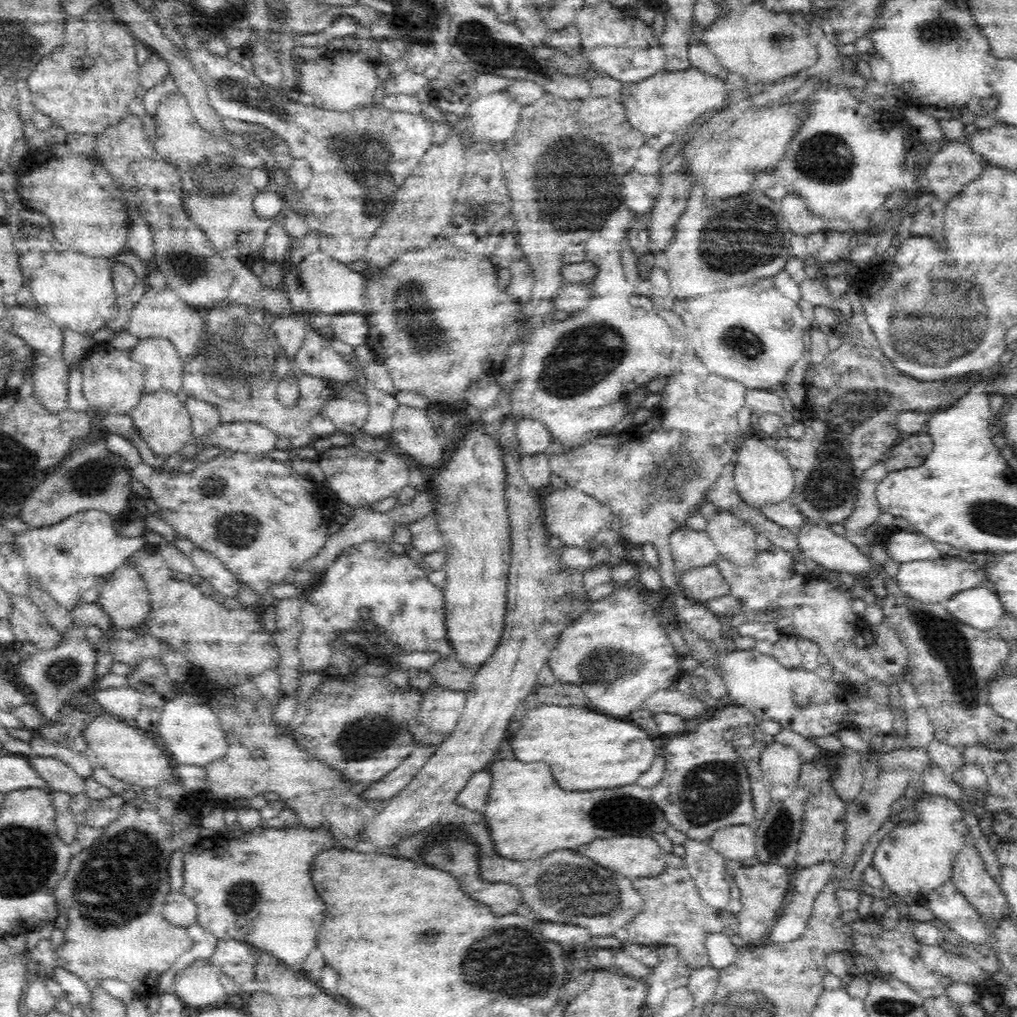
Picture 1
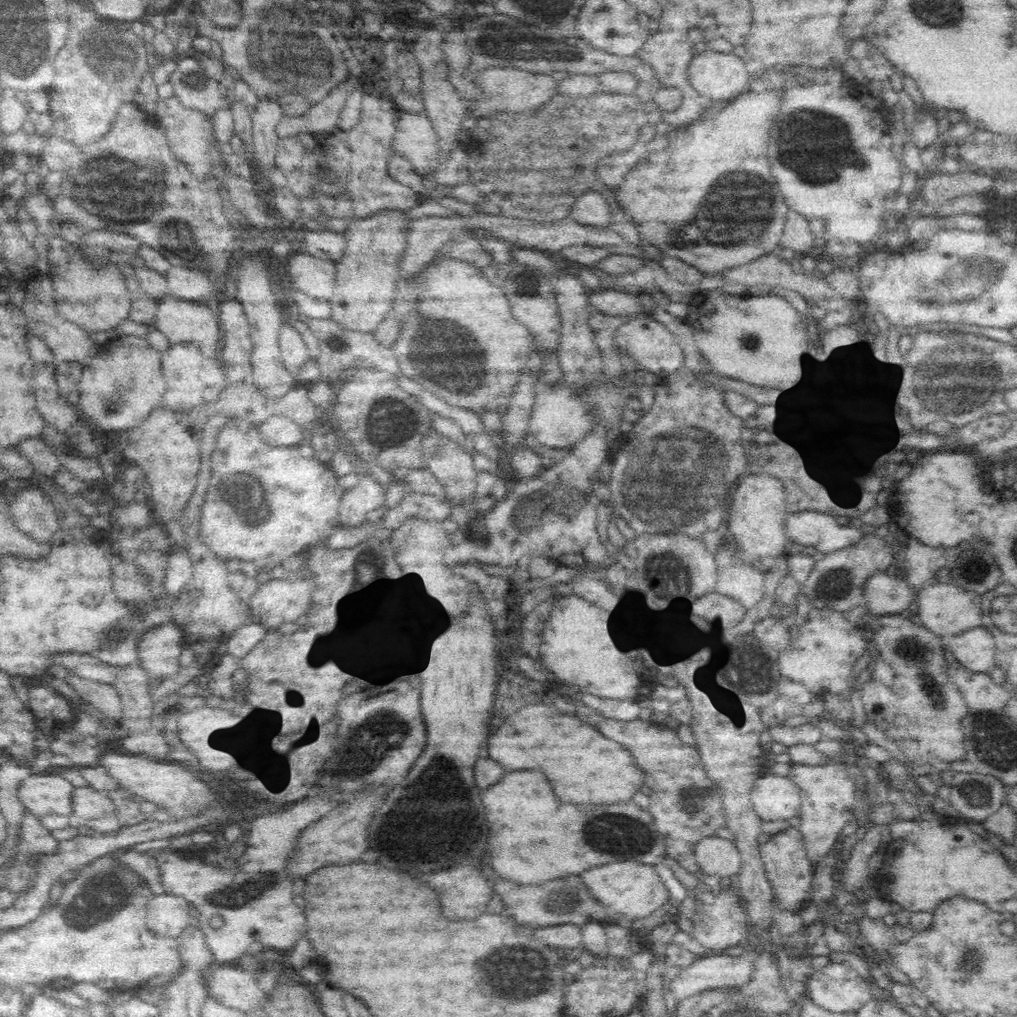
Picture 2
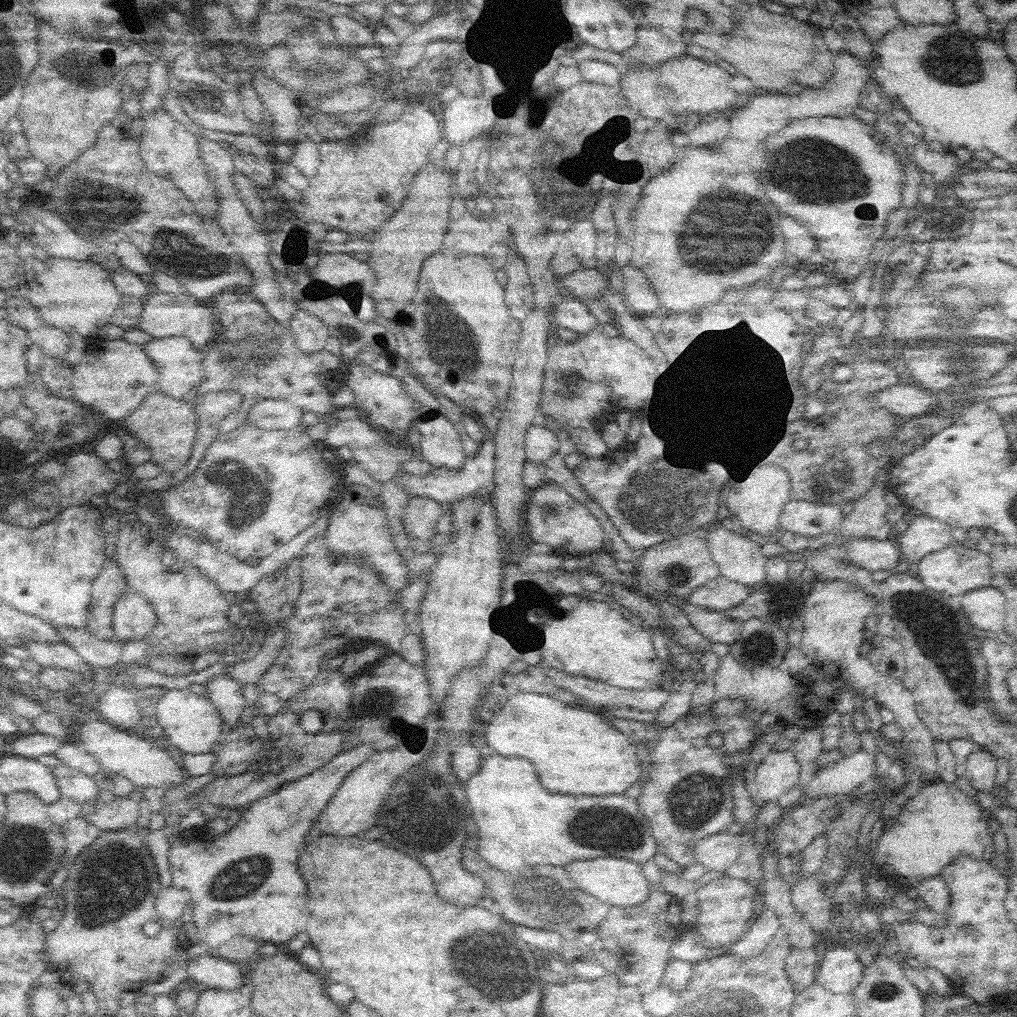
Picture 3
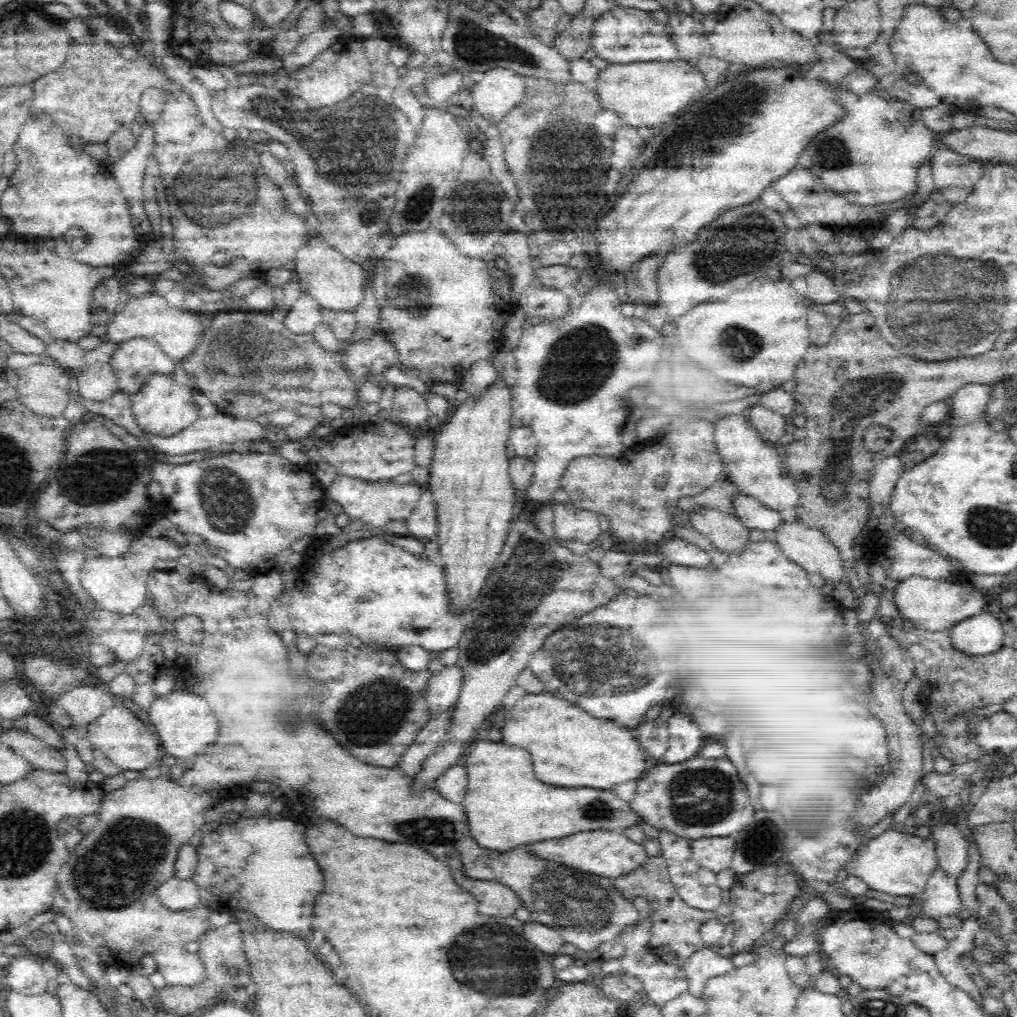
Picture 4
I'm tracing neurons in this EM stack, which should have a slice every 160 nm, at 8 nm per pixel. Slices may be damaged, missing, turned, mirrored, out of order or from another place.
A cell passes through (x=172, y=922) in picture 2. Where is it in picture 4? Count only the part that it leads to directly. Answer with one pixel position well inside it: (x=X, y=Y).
(x=179, y=895)

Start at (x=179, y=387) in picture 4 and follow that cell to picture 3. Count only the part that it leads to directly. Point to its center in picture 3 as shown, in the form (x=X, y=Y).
(x=166, y=424)

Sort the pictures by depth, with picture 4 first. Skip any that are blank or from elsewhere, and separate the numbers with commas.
4, 1, 3, 2

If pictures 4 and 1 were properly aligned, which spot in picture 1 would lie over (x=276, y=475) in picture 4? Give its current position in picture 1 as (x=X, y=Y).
(x=277, y=486)

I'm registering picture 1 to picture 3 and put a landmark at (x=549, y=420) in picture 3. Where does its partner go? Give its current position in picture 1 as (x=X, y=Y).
(x=555, y=403)

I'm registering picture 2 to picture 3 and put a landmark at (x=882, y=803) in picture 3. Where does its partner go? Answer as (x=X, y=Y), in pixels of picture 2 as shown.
(x=878, y=830)

